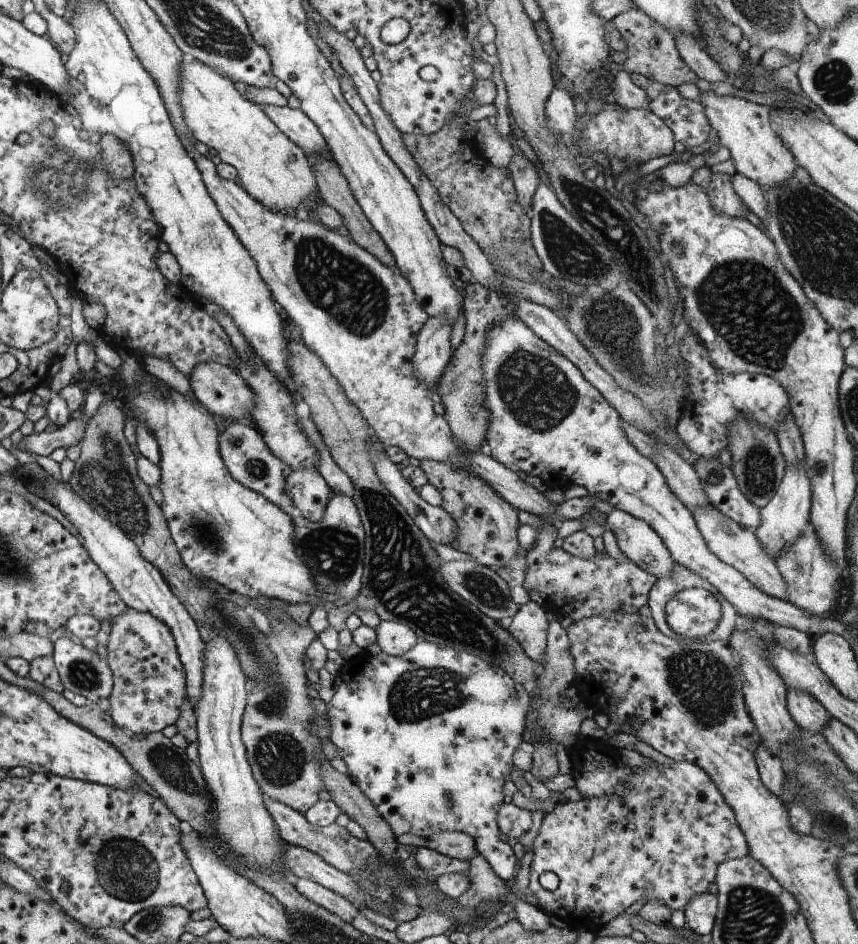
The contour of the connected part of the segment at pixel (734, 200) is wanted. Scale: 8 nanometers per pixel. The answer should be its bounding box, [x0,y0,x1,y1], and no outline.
[707,173,748,218]

